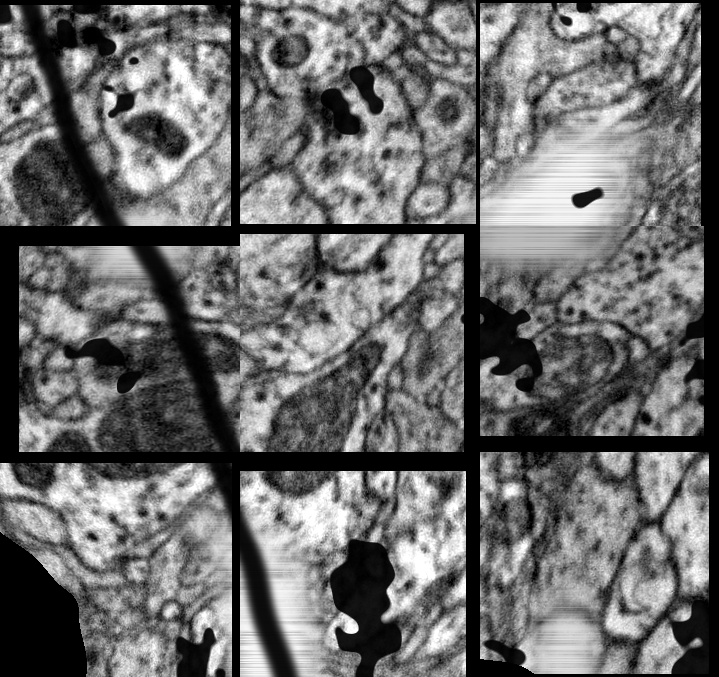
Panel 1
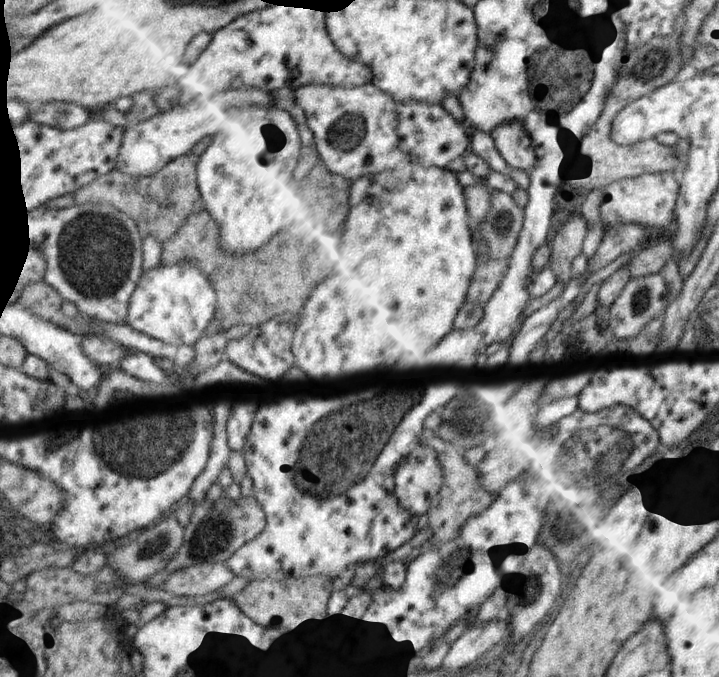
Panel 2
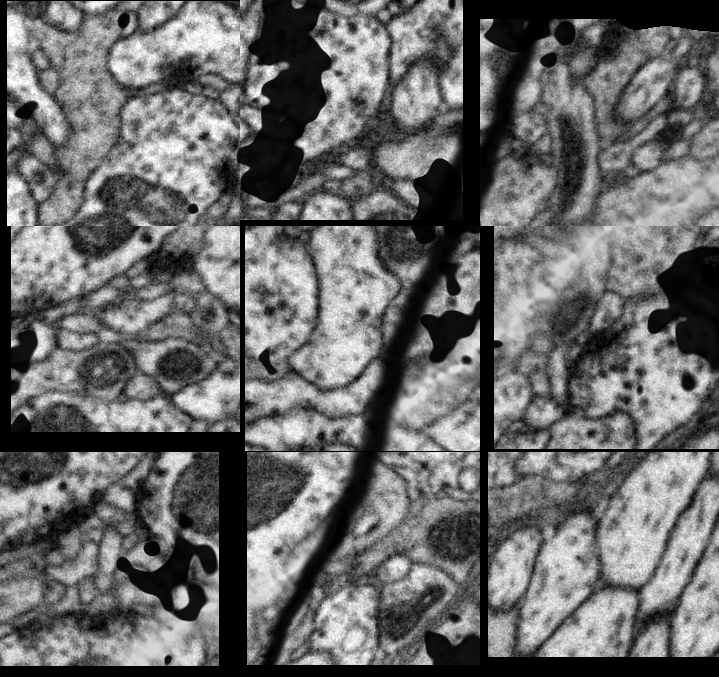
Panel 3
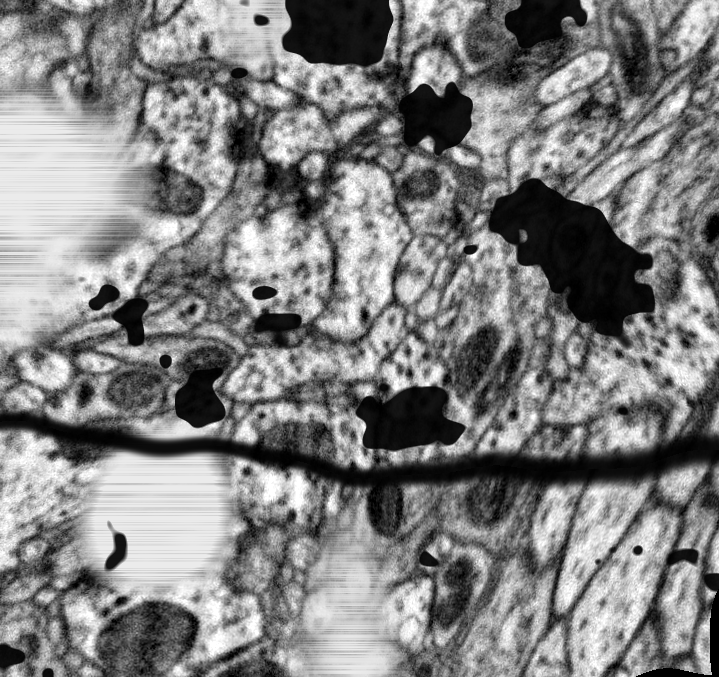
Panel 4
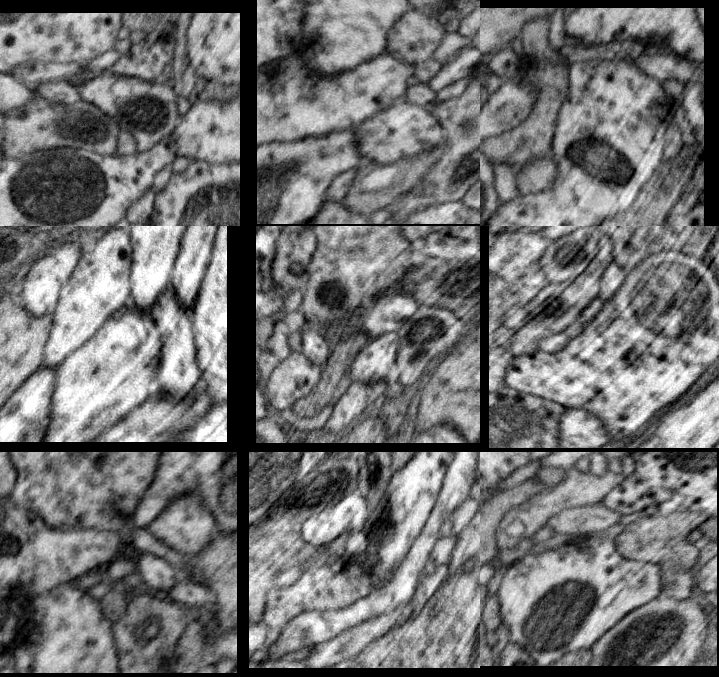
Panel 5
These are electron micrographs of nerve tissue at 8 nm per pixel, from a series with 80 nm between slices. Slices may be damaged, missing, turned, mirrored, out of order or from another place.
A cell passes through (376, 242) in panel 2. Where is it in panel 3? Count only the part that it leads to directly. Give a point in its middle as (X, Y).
(356, 282)

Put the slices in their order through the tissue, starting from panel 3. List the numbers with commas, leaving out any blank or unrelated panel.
3, 4, 5, 1, 2

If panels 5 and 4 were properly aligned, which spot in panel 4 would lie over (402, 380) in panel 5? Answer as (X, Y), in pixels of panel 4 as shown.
(437, 637)

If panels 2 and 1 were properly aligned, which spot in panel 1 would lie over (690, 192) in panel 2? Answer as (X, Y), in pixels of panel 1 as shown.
(646, 85)

